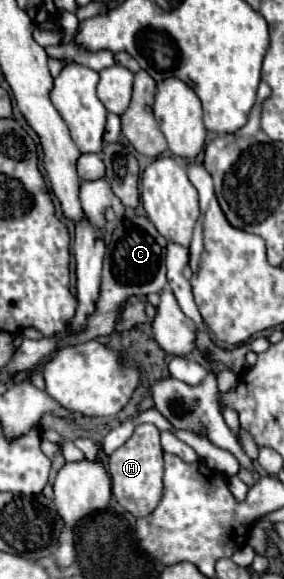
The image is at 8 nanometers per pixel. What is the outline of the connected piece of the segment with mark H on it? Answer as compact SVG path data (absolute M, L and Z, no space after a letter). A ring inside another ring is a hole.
M140 424L132 438L114 450L108 458L108 472L112 480L112 494L122 508L132 516L148 516L162 498L162 448L160 448L160 430L154 424Z

